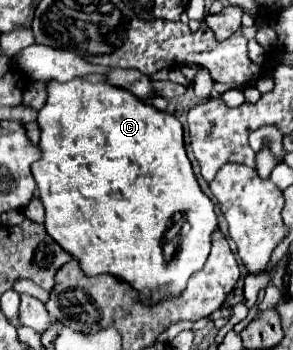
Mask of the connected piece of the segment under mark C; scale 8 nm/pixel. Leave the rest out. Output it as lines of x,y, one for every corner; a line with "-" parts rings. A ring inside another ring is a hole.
98,73
82,75
82,77
76,77
76,79
66,81
66,83
46,81
46,91
48,91
48,101
40,109
40,117
36,119
36,123
40,125
40,151
42,151
42,155
32,165
32,171
34,171
32,175
38,183
40,199
42,199
44,209
46,209
44,227
46,227
48,235
56,243
60,243
60,247
64,251
68,251
74,259
80,261
80,267
84,269
86,275
112,273
118,279
130,283
136,291
140,291
140,299
144,303
156,303
164,297
178,295
186,287
190,275
204,267
204,263
208,259
208,253
210,253
210,235
212,235
214,227
218,227
216,213
214,213
214,203
202,193
202,189
200,189
200,185
194,177
192,163
186,155
180,121
174,115
166,113
166,111
158,111
156,107
150,107
148,103
134,97
130,91
110,85
104,79
104,75
98,75

